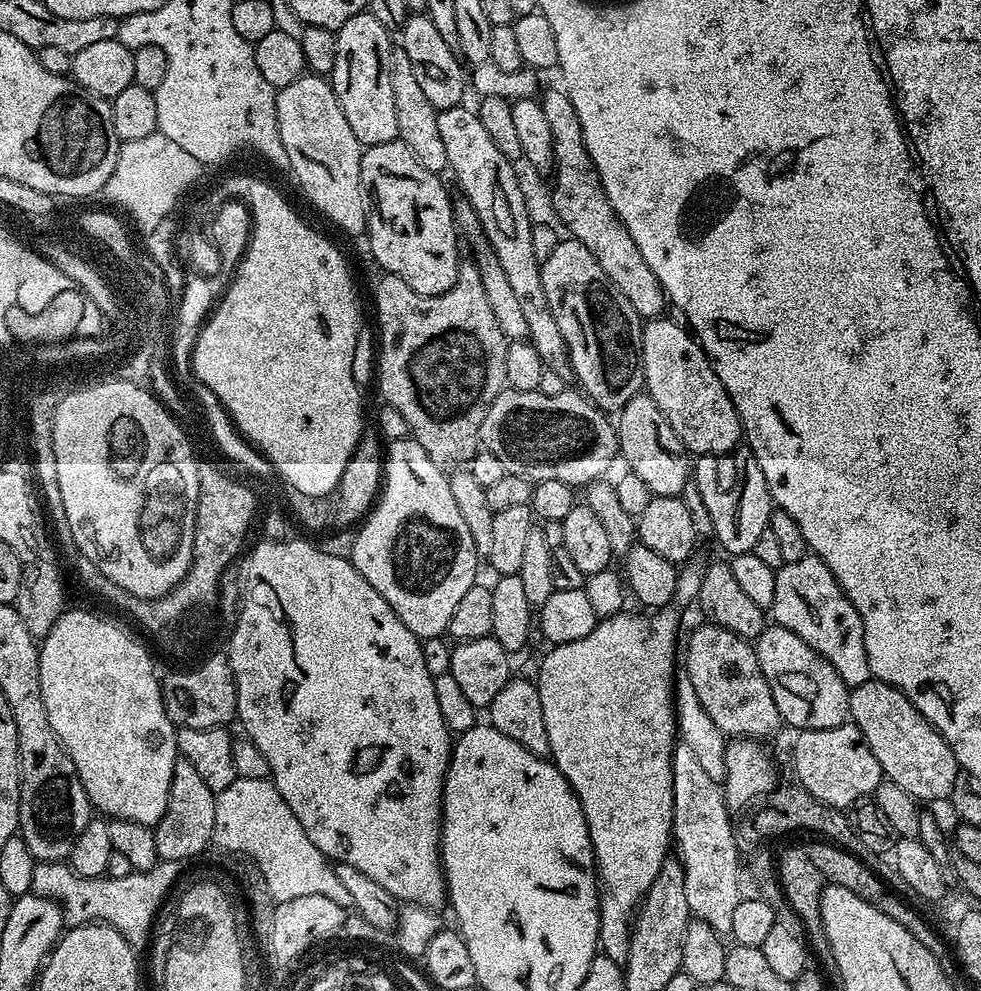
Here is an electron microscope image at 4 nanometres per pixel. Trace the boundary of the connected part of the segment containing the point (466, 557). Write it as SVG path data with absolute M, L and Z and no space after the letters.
M411 438L391 441L386 448L386 463L383 465L382 491L374 507L356 532L354 550L350 557L352 565L386 598L386 602L398 614L413 634L421 641L431 636L443 637L448 630L450 617L458 602L470 586L477 583L476 547L474 538L470 538L470 526L462 518L462 510L454 503L454 494L450 494L450 482L445 469L434 463L430 454L422 450Z

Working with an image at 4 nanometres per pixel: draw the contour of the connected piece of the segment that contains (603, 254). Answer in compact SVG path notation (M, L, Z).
M556 87L542 96L540 105L546 114L550 134L554 136L554 158L556 159L554 177L556 176L556 181L552 184L552 208L556 211L557 218L568 227L567 235L571 239L582 242L582 246L586 246L586 250L590 250L590 254L594 254L598 266L602 266L608 281L618 290L618 294L622 294L622 298L626 298L626 302L630 302L630 306L634 306L634 310L639 316L642 318L659 317L663 313L660 311L663 310L664 304L666 305L664 288L658 282L654 270L650 270L650 266L646 266L646 258L642 258L638 246L634 246L634 238L630 238L630 230L626 230L626 226L618 218L614 206L610 206L610 202L606 198L606 190L598 178L598 170L582 142L582 122L578 122L578 113L574 110L574 102L570 102L568 95Z

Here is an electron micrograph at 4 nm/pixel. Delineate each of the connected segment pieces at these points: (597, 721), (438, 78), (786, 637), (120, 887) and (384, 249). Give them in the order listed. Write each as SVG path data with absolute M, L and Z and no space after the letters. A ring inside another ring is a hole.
M675 607L658 608L645 614L640 612L629 612L623 610L614 616L608 616L601 619L594 630L590 630L590 634L586 634L586 638L582 638L578 642L570 642L569 644L557 644L549 647L548 660L544 660L540 664L540 677L535 677L534 683L536 689L540 692L542 698L542 718L546 718L546 738L548 739L548 750L550 759L556 765L556 769L566 778L566 782L570 782L570 786L574 790L574 794L578 798L578 802L582 806L582 814L586 814L586 826L590 830L590 842L592 843L592 853L596 859L596 875L598 877L599 887L602 889L600 893L600 946L599 951L603 955L609 956L615 964L625 965L628 962L628 941L630 939L630 921L634 916L634 909L643 901L644 895L650 890L650 886L654 882L654 878L658 878L658 870L662 870L662 862L670 854L670 845L673 843L672 838L672 815L674 814L674 774L672 773L672 752L678 743L677 731L677 704L674 699L674 685L677 681L678 670L676 670L676 631L680 628L680 620L676 617Z
M427 14L409 15L403 28L399 29L398 44L399 47L404 49L406 58L410 58L410 67L414 70L420 89L426 93L430 106L434 106L437 112L441 112L442 110L459 108L465 103L465 65L453 48L446 46L446 41L439 36L434 22L430 22Z
M773 623L755 637L754 647L758 666L762 666L762 674L770 686L781 721L787 727L789 724L792 730L826 730L849 719L848 685L842 682L838 670L834 670L818 650L806 646L798 634Z
M41 860L34 866L32 892L55 900L64 912L64 923L68 926L78 924L109 924L130 942L137 950L143 949L153 935L152 923L160 903L168 896L172 883L180 876L181 861L160 860L146 872L132 872L125 877L77 876L67 863L58 860Z
M399 138L390 142L382 142L381 144L367 145L360 153L360 165L362 166L364 191L368 193L370 201L366 237L368 236L368 248L372 251L373 258L384 267L383 271L387 275L402 278L402 282L406 282L406 286L410 286L410 290L414 290L418 294L422 294L423 296L437 296L438 294L449 292L456 285L457 278L462 275L462 268L460 268L460 248L456 245L456 240L458 241L458 229L456 227L456 219L452 216L454 200L453 197L448 197L448 192L444 189L443 182L440 181L441 177L435 172L426 170L426 166L422 166L422 162L418 162L414 150L410 150L410 146L406 146L403 140Z

